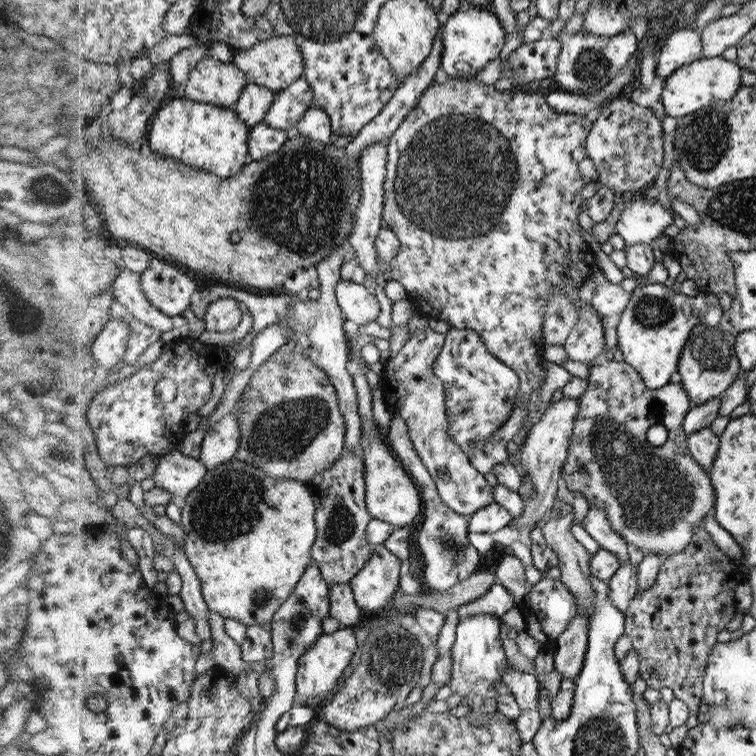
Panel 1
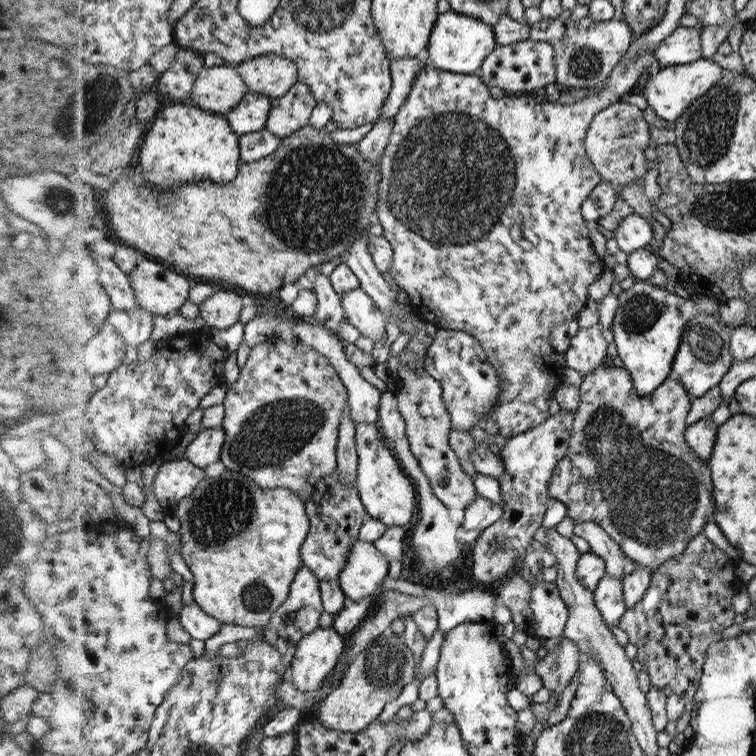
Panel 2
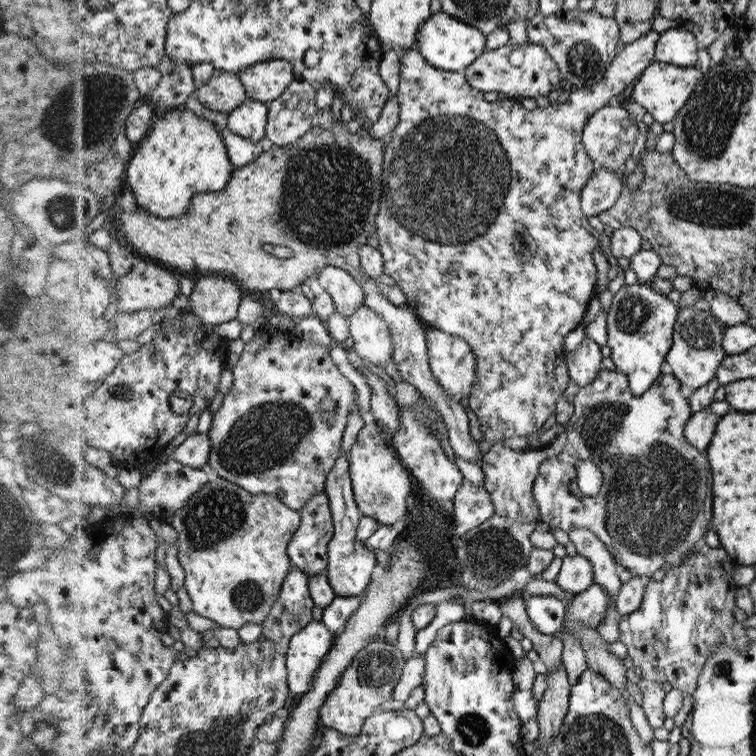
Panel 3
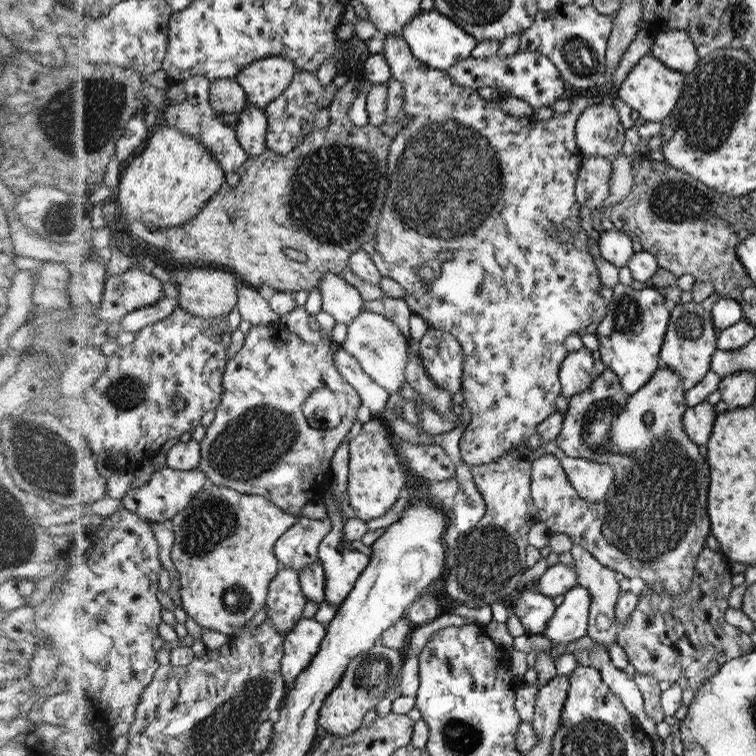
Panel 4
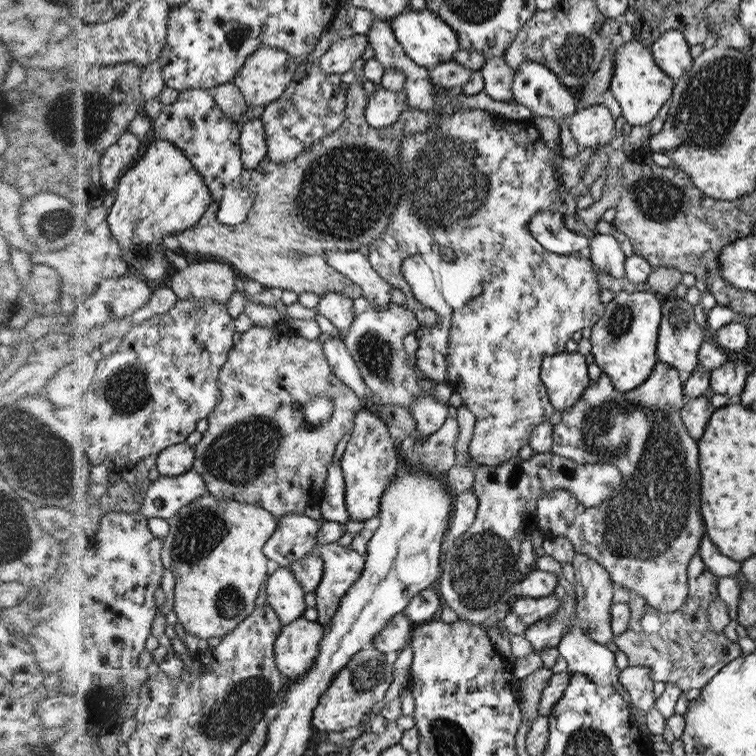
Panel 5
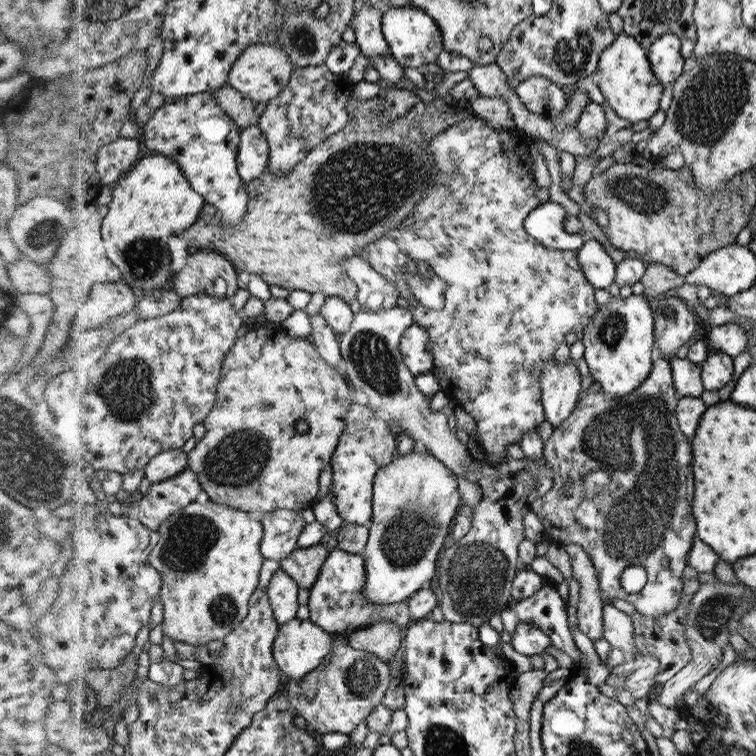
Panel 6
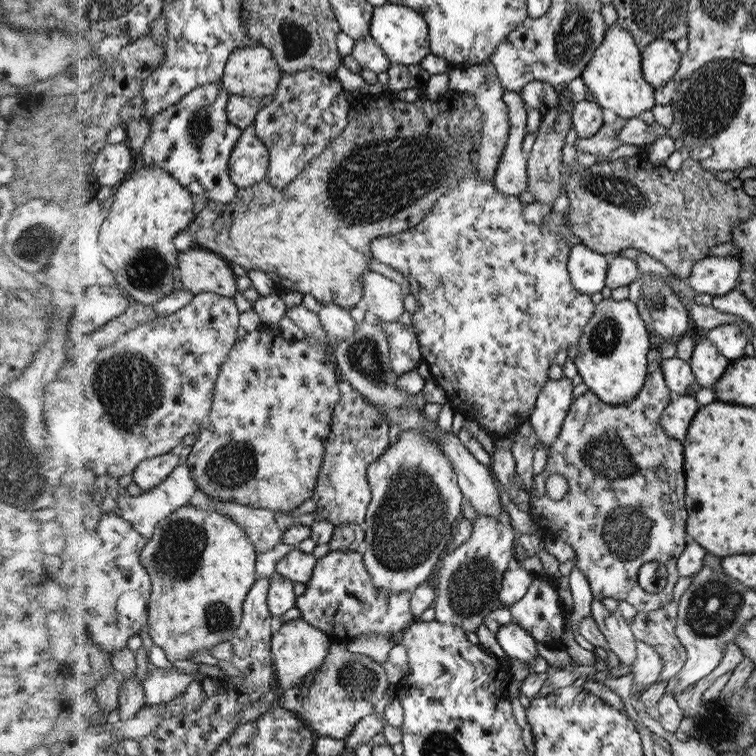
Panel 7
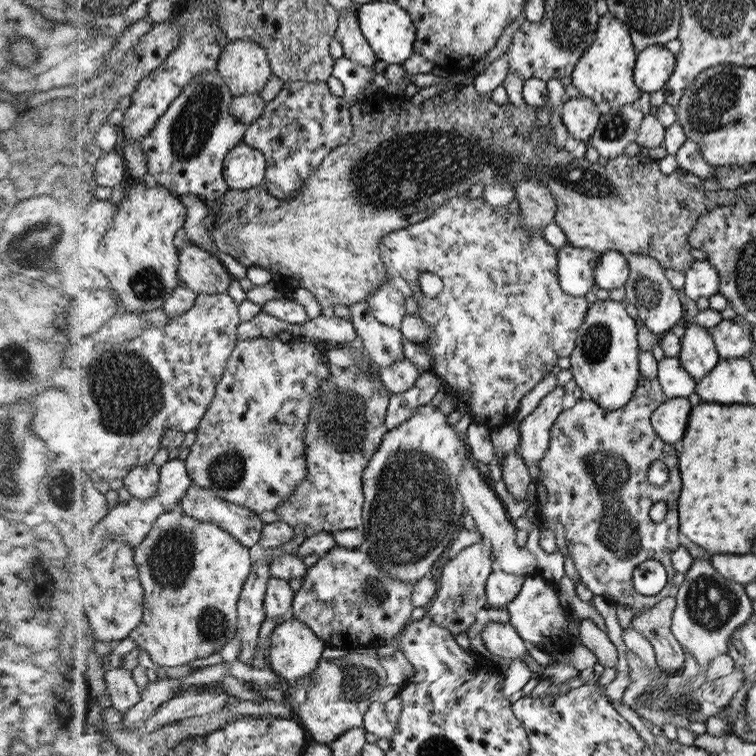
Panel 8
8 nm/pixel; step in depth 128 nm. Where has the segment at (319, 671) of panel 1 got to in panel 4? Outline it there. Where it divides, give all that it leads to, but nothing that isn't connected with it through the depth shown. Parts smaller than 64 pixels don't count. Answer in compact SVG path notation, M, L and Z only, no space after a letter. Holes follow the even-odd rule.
M304 618L298 622L294 631L285 636L286 656L283 660L283 670L290 687L312 666L327 635L328 628L322 625L321 621Z

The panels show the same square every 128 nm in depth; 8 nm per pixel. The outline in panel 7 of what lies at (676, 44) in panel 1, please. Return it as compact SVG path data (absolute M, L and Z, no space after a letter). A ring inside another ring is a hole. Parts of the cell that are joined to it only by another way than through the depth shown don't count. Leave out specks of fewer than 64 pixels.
M658 39L641 50L641 61L645 79L658 88L673 80L681 64L681 55L674 47L674 41Z

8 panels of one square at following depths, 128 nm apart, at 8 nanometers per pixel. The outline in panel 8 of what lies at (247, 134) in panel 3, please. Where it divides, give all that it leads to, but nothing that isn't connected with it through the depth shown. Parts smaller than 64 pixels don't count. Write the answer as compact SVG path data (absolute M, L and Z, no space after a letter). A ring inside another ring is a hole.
M246 140L230 152L226 160L226 181L231 189L250 191L265 183L268 158L260 149L248 145Z

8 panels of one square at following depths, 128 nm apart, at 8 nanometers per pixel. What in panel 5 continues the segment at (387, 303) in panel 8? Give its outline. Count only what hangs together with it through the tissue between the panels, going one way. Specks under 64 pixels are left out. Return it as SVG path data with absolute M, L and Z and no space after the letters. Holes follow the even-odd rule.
M358 250L348 252L325 251L327 264L347 276L362 289L362 296L370 306L390 303L390 285L370 265L369 259Z

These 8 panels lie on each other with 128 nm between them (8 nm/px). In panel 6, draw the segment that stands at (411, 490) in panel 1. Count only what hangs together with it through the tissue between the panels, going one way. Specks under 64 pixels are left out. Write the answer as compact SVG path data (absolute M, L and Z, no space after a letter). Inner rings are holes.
M351 404L346 413L346 428L342 431L337 448L331 459L332 485L329 496L336 510L346 523L366 525L373 518L373 480L378 469L394 458L396 442L388 422L375 417L376 412L364 405Z

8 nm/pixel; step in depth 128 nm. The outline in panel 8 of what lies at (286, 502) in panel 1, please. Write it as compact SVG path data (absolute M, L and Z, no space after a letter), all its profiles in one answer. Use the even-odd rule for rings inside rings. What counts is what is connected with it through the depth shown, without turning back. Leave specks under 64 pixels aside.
M183 510L170 511L158 518L148 538L136 547L136 562L146 589L144 622L131 638L145 649L160 667L190 665L216 654L239 636L239 608L245 584L253 571L250 547L213 522L202 522Z

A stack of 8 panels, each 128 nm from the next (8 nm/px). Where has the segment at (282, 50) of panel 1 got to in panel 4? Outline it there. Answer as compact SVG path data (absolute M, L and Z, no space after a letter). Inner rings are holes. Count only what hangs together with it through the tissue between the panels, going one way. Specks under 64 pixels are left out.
M280 55L249 64L236 79L247 90L249 102L266 109L289 90L299 72L293 58Z

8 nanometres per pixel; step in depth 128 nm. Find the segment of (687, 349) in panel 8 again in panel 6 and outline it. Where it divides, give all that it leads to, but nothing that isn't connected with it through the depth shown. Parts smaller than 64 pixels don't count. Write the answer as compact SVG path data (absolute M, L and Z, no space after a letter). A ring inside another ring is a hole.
M711 349L701 364L701 377L706 391L719 391L730 382L734 364L732 357Z

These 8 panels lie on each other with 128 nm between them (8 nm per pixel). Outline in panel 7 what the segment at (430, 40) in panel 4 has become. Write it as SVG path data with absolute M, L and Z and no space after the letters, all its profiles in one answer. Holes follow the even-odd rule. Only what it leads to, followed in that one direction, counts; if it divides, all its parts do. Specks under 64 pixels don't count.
M387 3L373 8L369 34L373 41L389 58L389 62L396 64L420 64L421 60L429 55L429 25L425 17L406 5Z

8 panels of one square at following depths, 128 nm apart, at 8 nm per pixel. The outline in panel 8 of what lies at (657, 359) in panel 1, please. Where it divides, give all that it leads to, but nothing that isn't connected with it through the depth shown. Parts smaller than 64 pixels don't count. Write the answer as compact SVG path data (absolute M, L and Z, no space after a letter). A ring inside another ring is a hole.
M597 300L577 332L576 347L570 353L570 370L582 393L606 411L622 408L634 398L642 376L639 371L638 328L628 316L624 301Z

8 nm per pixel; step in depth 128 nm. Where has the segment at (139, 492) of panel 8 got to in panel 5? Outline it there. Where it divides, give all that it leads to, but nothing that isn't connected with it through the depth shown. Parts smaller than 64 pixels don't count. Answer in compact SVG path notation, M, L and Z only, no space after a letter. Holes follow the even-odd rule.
M188 443L167 448L156 458L160 476L180 476L195 468L197 447Z

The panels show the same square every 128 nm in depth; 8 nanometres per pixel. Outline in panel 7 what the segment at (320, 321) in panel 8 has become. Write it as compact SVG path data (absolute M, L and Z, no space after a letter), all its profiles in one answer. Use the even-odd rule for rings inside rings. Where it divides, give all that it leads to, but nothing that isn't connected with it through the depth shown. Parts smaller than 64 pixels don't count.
M337 304L322 305L320 311L322 328L330 339L344 340L355 333L357 324L349 313L349 308Z

